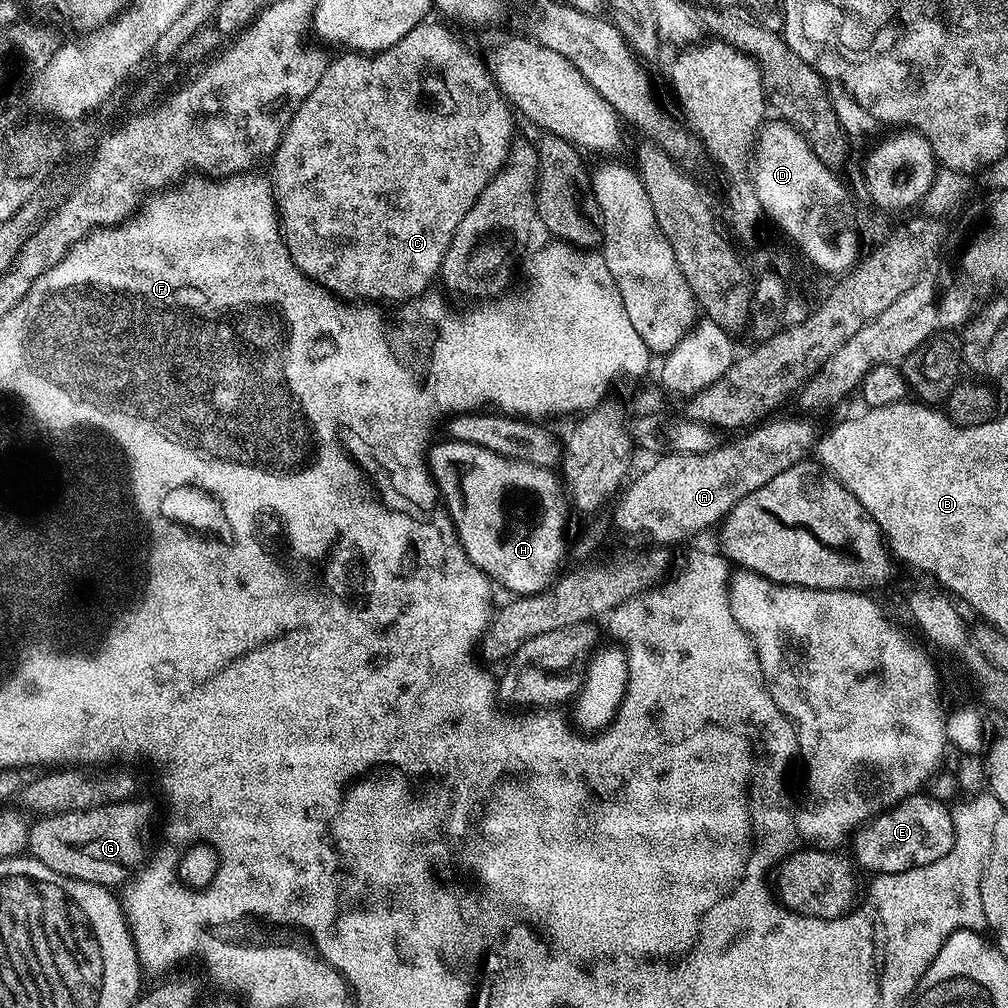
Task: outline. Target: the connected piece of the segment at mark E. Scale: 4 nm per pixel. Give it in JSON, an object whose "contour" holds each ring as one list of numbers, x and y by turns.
{"contour":[[931,794,908,796,900,804,880,812,856,829,854,860,859,867,861,864,866,871,876,876,898,874,911,868,930,866,930,862,946,858,954,846,955,837,952,813,945,801,936,800]]}

